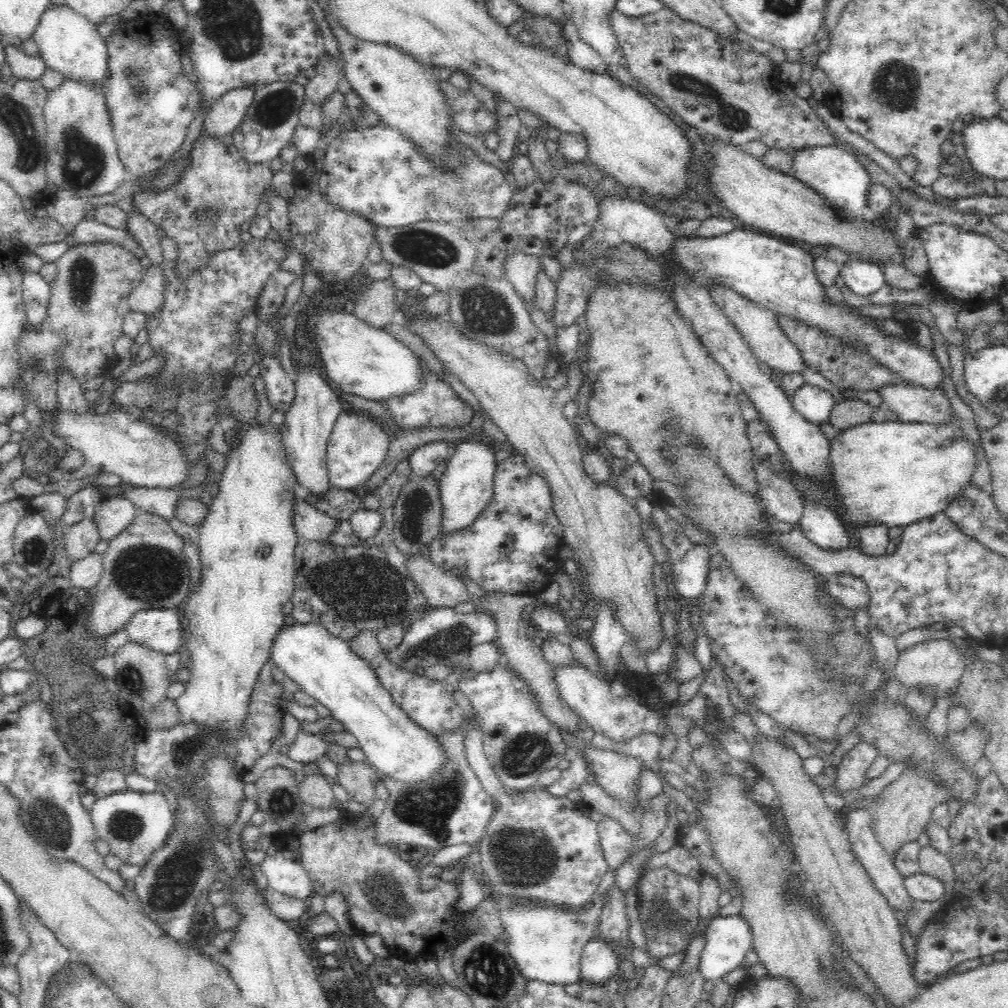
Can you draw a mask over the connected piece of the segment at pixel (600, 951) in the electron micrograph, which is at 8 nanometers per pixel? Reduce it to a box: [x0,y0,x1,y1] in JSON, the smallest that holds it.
[580,938,621,985]

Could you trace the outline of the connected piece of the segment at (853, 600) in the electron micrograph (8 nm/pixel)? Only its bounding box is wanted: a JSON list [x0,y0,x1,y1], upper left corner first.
[826,572,870,608]

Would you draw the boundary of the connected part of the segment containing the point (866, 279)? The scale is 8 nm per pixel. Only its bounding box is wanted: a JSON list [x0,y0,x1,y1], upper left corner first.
[840,257,884,297]

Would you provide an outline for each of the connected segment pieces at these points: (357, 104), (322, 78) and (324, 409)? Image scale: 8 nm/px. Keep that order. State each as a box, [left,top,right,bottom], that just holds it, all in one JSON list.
[[310,91,378,162],[305,50,342,105],[280,365,342,496]]

